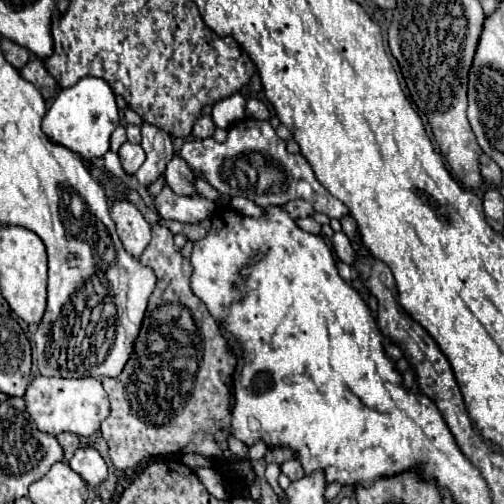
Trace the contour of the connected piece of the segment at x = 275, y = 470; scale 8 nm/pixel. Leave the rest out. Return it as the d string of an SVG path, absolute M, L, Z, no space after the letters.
M273 463L267 465L267 481L269 481L269 485L275 489L277 495L281 495L281 497L285 499L285 491L277 485L277 477L279 477L279 473L281 473L281 471L279 471L279 465L273 465Z

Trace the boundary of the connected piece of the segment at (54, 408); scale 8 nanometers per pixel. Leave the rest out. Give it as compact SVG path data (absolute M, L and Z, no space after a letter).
M35 377L25 391L27 411L39 431L49 435L75 433L79 437L93 437L101 423L109 417L109 399L99 379L63 379L63 377Z

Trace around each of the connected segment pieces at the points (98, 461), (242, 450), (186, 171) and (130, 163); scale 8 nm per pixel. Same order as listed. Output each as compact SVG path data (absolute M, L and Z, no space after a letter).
M81 447L69 461L71 469L79 473L89 485L99 485L107 479L107 465L97 449Z
M229 437L229 451L231 451L233 455L241 457L241 459L245 459L245 457L249 455L249 447L247 447L245 443L241 443L239 439L235 439L235 437Z
M175 153L173 159L167 163L165 181L177 195L195 195L193 189L193 171L189 165Z
M123 143L121 149L119 149L119 159L121 159L121 165L125 169L125 173L129 175L135 175L137 169L143 165L145 161L145 151L141 149L141 145L133 145L133 143Z

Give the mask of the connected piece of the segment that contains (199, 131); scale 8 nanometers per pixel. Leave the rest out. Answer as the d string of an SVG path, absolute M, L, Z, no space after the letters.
M203 115L201 119L197 119L197 123L193 125L193 135L197 139L207 139L207 137L213 137L213 131L215 131L215 123L209 115Z

